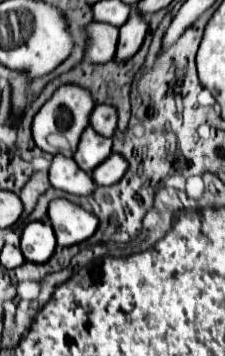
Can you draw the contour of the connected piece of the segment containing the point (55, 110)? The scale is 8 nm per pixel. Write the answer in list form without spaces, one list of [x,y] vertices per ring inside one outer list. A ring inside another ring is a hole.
[[[66,83],[66,85],[60,85],[54,95],[42,105],[42,109],[36,113],[34,117],[34,123],[32,123],[32,135],[34,135],[34,141],[36,145],[46,151],[46,153],[64,153],[66,157],[72,157],[72,153],[76,151],[78,147],[78,141],[80,141],[80,135],[84,131],[84,127],[90,123],[90,113],[94,111],[96,103],[90,95],[90,91],[82,85],[76,85],[76,83]],[[52,135],[52,141],[48,141],[48,137]],[[54,135],[62,135],[62,137],[54,137]]]

